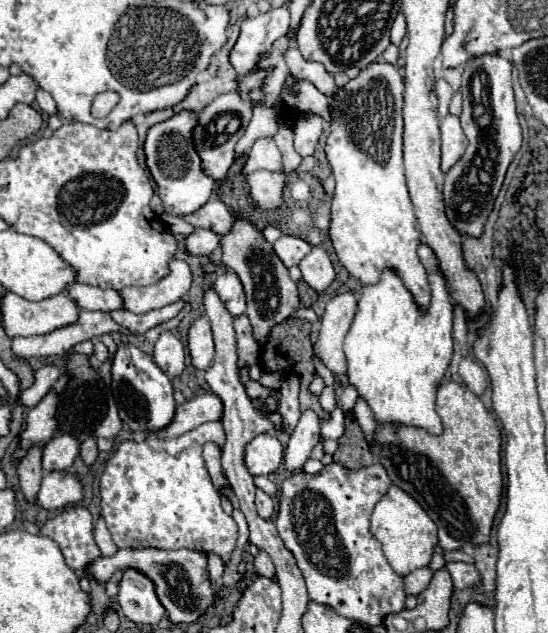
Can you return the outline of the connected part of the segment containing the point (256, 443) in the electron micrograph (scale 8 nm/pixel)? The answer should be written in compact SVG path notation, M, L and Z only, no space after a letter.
M257 435L245 445L245 467L251 475L269 475L283 463L283 447L271 435Z

